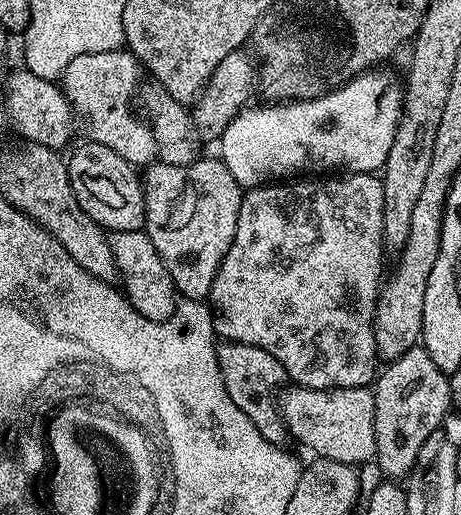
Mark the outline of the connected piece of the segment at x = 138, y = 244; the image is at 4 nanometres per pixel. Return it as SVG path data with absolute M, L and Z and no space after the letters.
M146 230L112 231L109 238L115 254L118 278L123 278L121 291L127 302L141 317L152 319L155 323L164 323L175 311L177 292L173 277L169 277L169 269L165 269L165 261L161 261L161 253L153 249L153 241Z

